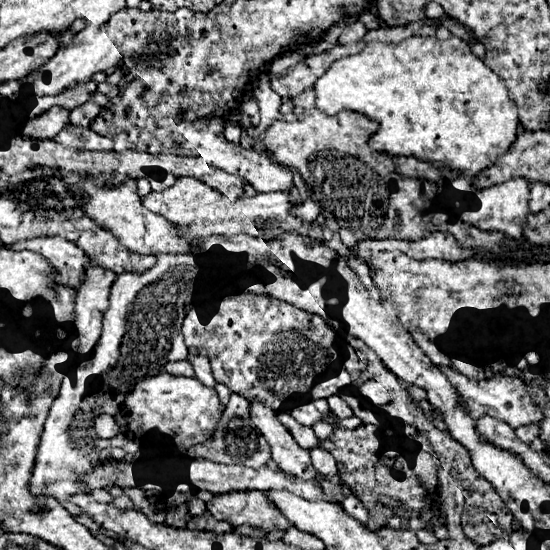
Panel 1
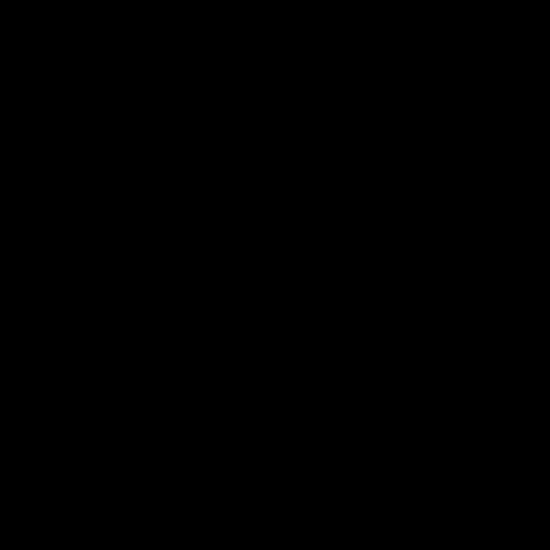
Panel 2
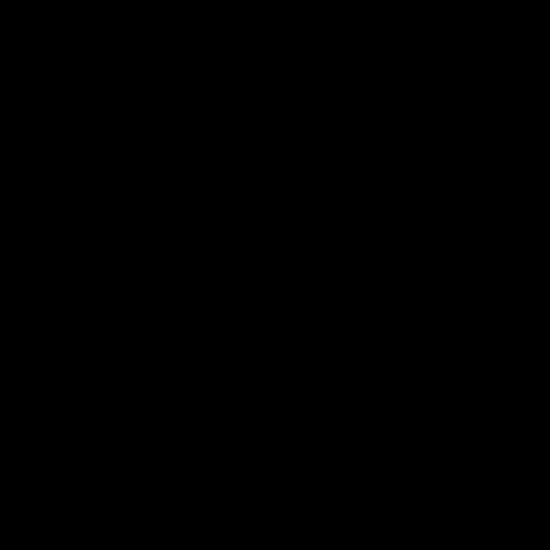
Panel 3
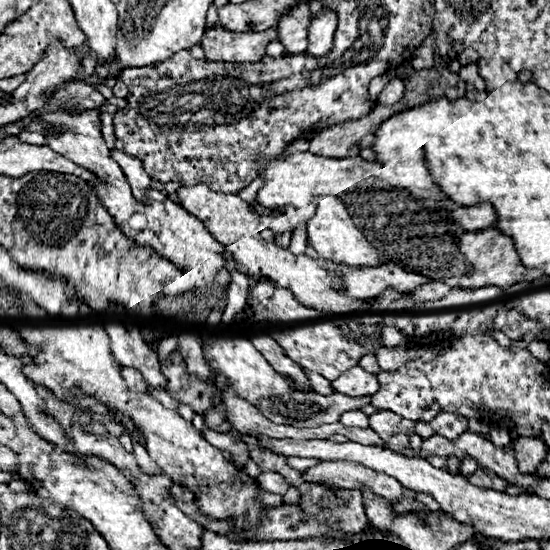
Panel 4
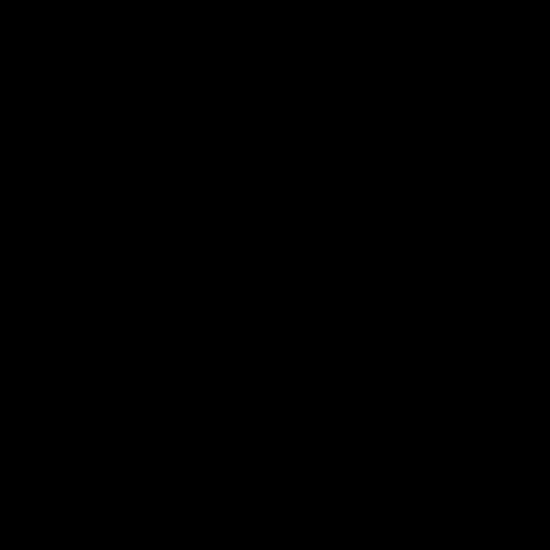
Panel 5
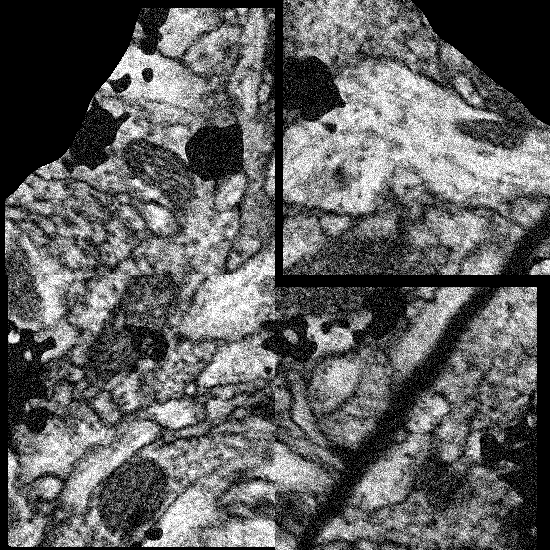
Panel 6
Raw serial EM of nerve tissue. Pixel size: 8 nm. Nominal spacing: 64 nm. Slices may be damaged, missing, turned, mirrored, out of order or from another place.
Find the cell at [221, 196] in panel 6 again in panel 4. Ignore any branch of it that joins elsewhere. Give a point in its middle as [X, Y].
[395, 91]

